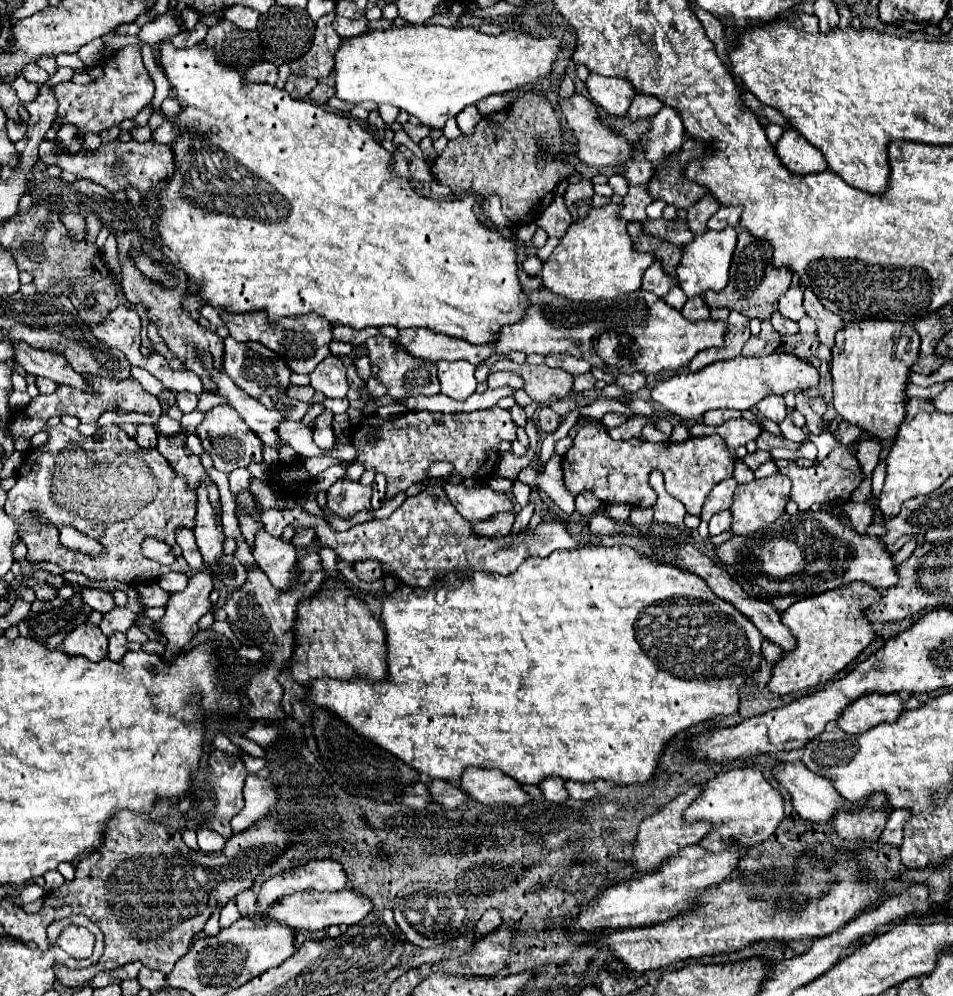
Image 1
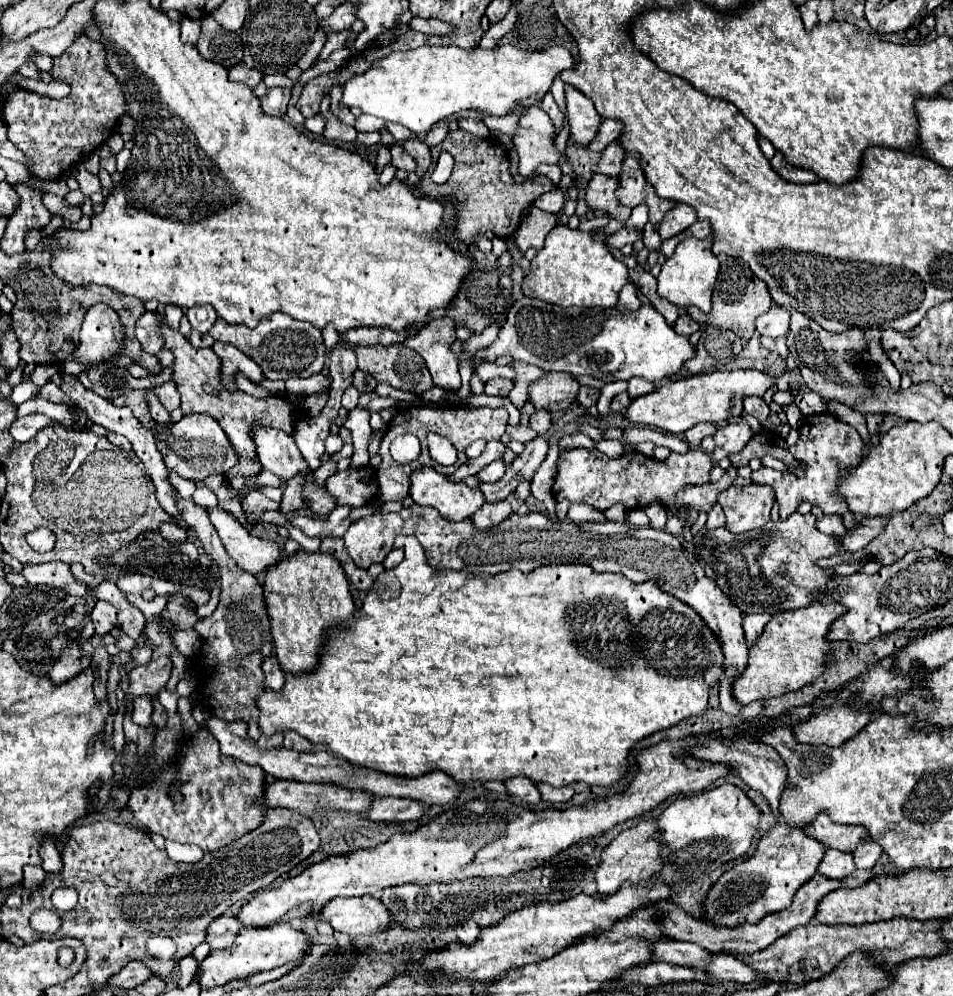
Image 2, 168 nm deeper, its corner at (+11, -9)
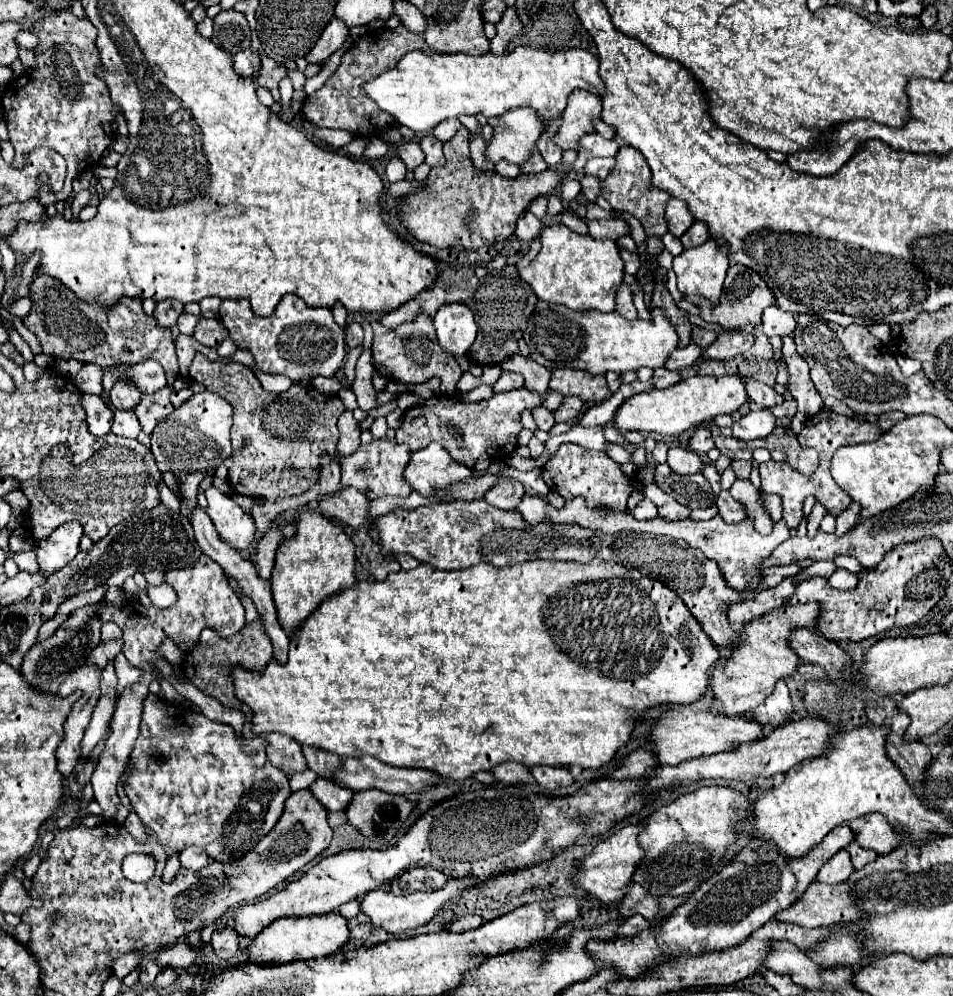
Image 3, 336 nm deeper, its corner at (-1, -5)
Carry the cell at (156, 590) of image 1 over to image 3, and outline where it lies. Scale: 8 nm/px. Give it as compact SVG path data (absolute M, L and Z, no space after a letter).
M30 549L30 551L26 551L26 553L16 553L16 555L14 555L14 561L16 561L16 565L18 565L22 571L30 571L30 573L38 571L38 557L34 555L34 549Z

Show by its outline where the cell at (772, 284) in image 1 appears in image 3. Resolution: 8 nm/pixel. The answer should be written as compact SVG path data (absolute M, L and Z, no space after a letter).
M732 265L728 269L726 281L724 281L720 303L714 309L700 309L700 317L708 323L718 323L724 329L740 329L746 325L758 327L762 311L774 303L776 303L776 299L774 299L772 291L766 287L766 281L756 271L750 271L750 267Z

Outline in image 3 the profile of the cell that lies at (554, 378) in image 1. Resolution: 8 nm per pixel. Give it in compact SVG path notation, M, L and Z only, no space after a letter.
M560 367L552 371L550 391L556 391L564 397L576 395L588 403L600 403L608 395L604 375L590 375L588 371L578 371L568 367Z

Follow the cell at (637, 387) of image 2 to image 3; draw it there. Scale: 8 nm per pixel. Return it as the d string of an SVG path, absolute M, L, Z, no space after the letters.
M656 369L654 375L652 375L652 383L656 389L664 389L664 387L670 387L670 385L676 385L680 381L680 373L676 371L668 371L668 369Z

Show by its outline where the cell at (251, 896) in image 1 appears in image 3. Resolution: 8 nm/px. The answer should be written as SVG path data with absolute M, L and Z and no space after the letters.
M230 927L216 929L212 935L212 949L218 955L218 959L228 961L236 955L238 941L240 941L240 935L234 929L230 929Z

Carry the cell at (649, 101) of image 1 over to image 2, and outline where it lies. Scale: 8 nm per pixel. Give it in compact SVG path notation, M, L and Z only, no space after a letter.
M606 119L600 127L596 137L588 143L590 151L602 151L606 145L610 145L612 141L618 139L618 135L622 133L622 123L618 123L616 119Z

